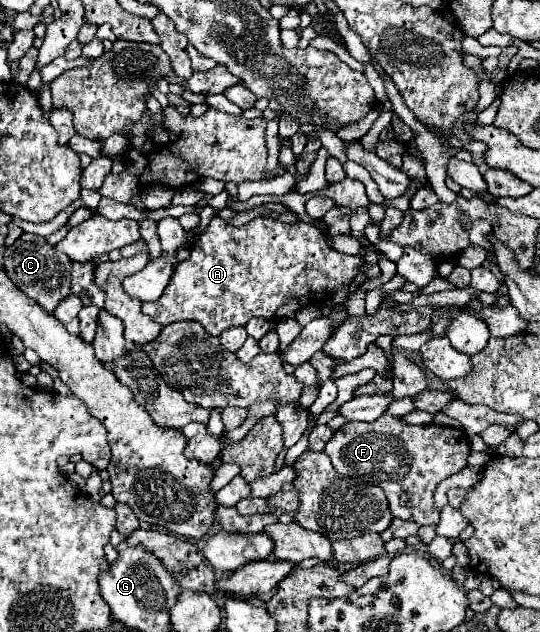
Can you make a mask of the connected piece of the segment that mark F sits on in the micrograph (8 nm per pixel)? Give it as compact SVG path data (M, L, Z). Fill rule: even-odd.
M385 414L385 416L381 416L381 420L375 420L375 422L345 424L327 442L323 452L331 458L337 474L347 474L361 482L381 486L387 494L387 500L389 500L389 506L391 506L391 512L395 518L415 520L417 524L437 524L441 512L439 512L439 508L433 506L433 492L441 480L457 474L459 470L463 470L467 466L467 456L471 450L469 450L467 434L459 428L439 426L439 424L413 426L413 424L407 424L399 416Z

